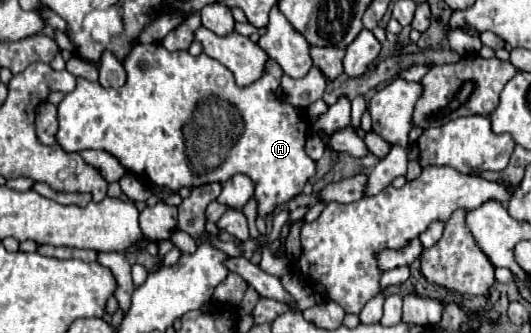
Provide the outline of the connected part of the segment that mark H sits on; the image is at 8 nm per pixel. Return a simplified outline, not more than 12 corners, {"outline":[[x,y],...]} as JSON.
{"outline":[[136,45],[78,79],[64,151],[162,193],[254,181],[264,217],[316,173],[306,123],[208,55]]}

